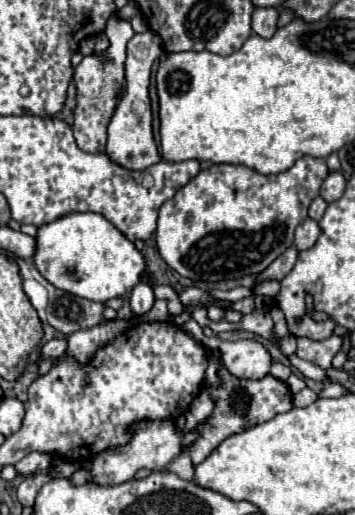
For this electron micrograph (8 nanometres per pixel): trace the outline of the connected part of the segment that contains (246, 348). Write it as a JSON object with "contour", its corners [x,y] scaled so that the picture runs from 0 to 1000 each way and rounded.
{"contour":[[[544,617],[518,627],[513,637],[583,678],[617,678],[625,683],[631,711],[654,730],[693,738],[732,738],[761,722],[766,695],[738,664],[704,656],[656,664],[631,662],[606,650],[586,656]]]}

